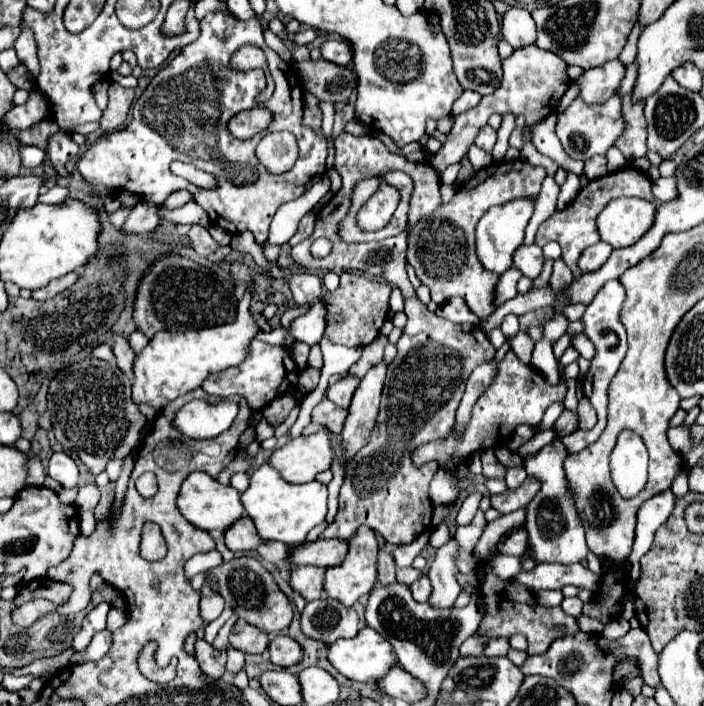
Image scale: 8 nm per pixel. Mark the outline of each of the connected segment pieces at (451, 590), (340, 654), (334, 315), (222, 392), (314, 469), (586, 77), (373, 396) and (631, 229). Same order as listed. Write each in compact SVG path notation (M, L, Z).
M451 538L445 546L437 550L437 556L427 572L433 588L429 604L433 604L433 608L451 608L461 592L461 586L457 582L457 548L457 540Z
M363 626L355 638L329 644L327 660L357 682L379 680L397 662L391 644L369 626Z
M343 272L341 284L337 290L327 292L321 298L321 304L325 306L325 338L329 338L333 344L343 344L351 348L363 348L371 344L387 318L389 312L389 294L391 286L385 282L377 282L371 278L365 278L359 272Z
M255 338L249 344L249 352L247 352L245 360L233 368L227 368L227 370L221 370L221 372L209 376L203 382L203 390L209 394L215 394L215 396L233 396L233 394L243 396L243 398L247 398L247 402L253 410L259 410L265 404L269 404L275 396L287 392L295 384L297 384L295 362L293 362L291 354L287 352L287 348L269 346Z
M317 432L313 436L299 436L277 448L269 464L277 468L285 482L305 484L315 478L315 474L329 470L333 460L333 450L327 432Z
M619 58L609 60L597 68L585 70L583 76L579 78L581 98L589 104L601 104L609 100L611 96L617 94L623 76L625 76L625 66Z
M381 360L365 374L353 394L349 416L341 432L345 444L345 462L349 462L357 454L357 450L369 442L369 434L375 426L375 418L379 412L379 398L385 382L385 372L387 364Z
M617 198L597 218L597 230L603 242L613 248L635 244L653 224L655 204L641 198Z

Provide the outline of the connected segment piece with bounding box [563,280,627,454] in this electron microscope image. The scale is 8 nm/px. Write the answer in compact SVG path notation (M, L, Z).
M611 280L609 284L605 284L597 292L597 296L593 298L593 302L587 306L587 310L583 314L585 334L587 334L589 340L593 340L593 344L597 348L597 354L595 354L595 358L591 362L591 368L589 368L589 374L583 380L585 396L589 398L589 402L593 404L593 408L597 410L597 424L595 424L593 430L575 430L573 434L569 434L569 436L563 438L563 444L565 444L565 448L567 448L569 454L581 452L589 444L593 444L601 436L601 432L605 430L608 415L607 386L613 380L613 376L615 376L621 360L625 358L625 352L627 352L627 336L625 336L623 324L621 324L621 308L623 308L623 302L625 302L625 288L621 286L619 280Z

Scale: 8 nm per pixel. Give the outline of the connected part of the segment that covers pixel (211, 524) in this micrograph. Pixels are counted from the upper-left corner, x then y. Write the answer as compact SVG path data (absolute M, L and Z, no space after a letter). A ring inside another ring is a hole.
M193 472L185 478L181 490L179 490L179 498L177 498L179 510L181 514L197 528L207 530L211 537L217 541L224 538L225 531L235 520L239 520L245 510L243 504L239 500L239 492L231 486L223 486L219 484L215 478L211 478L205 472ZM224 530L224 531L223 531Z

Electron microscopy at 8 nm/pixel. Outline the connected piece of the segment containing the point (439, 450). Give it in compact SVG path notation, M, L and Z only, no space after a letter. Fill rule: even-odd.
M507 352L503 362L499 364L497 378L493 380L493 384L487 388L487 392L473 406L471 420L465 426L465 432L461 436L451 432L449 438L445 438L443 442L425 444L425 446L413 450L411 460L413 460L415 466L423 466L429 460L439 462L439 470L443 470L445 474L451 476L451 480L459 486L459 496L461 496L463 492L467 492L467 486L471 484L471 480L467 480L467 474L469 474L467 458L471 454L475 454L479 450L495 448L497 444L507 442L507 438L513 434L513 430L519 424L539 424L547 406L553 400L564 400L566 393L567 387L565 384L551 386L547 380L545 380L545 384L541 384L541 374L539 372L535 372L529 364L523 364L517 358L515 352ZM537 376L539 376L539 384L535 384Z

